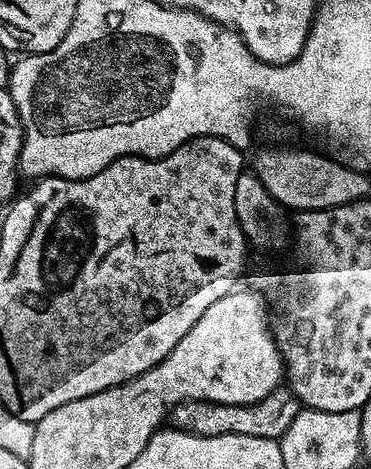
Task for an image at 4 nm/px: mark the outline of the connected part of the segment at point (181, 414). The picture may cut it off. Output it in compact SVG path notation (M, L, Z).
M278 388L275 392L271 392L271 396L250 406L215 404L214 402L184 402L173 410L171 422L176 429L188 430L189 433L199 436L234 434L235 436L251 436L252 438L263 436L280 440L302 409L301 401L293 395L292 390Z

